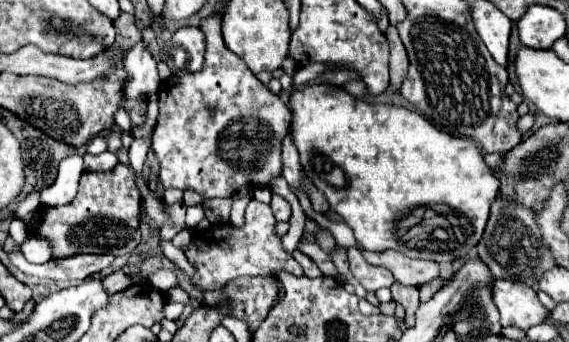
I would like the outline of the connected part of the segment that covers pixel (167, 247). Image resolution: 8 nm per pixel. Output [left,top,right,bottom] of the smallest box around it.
[159,238,195,275]

